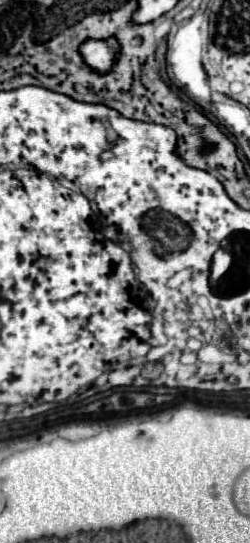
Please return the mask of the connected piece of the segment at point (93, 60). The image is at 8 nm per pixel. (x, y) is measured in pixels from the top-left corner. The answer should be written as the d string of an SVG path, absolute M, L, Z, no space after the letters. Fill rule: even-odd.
M112 37L108 41L94 41L94 39L88 39L82 47L80 47L80 53L82 57L86 59L86 63L104 73L104 71L110 71L116 57L118 57L118 41Z

